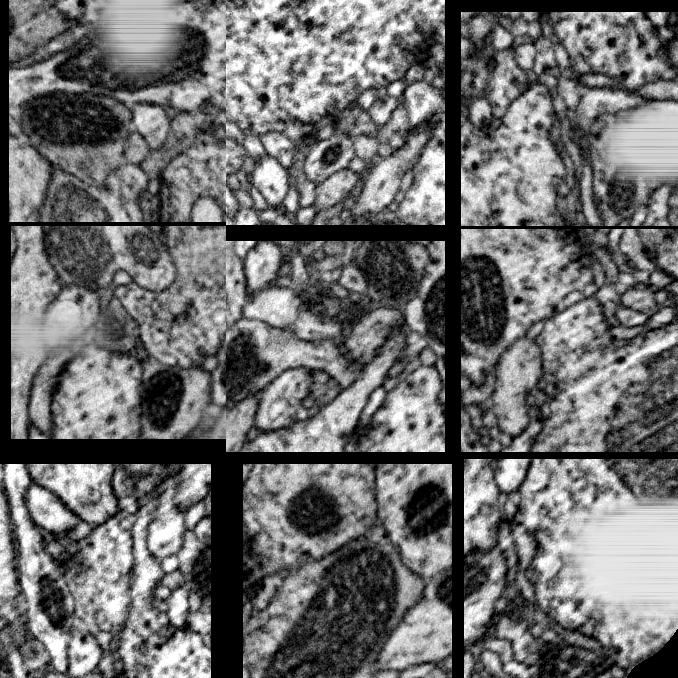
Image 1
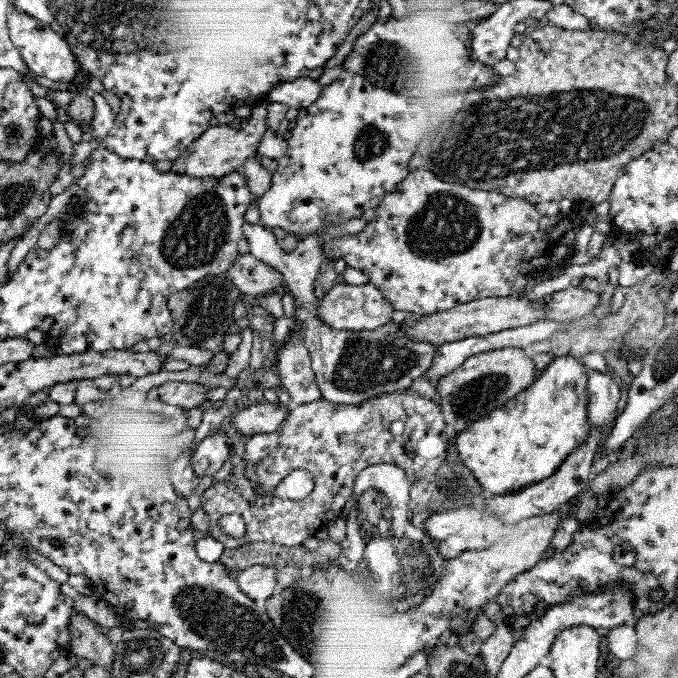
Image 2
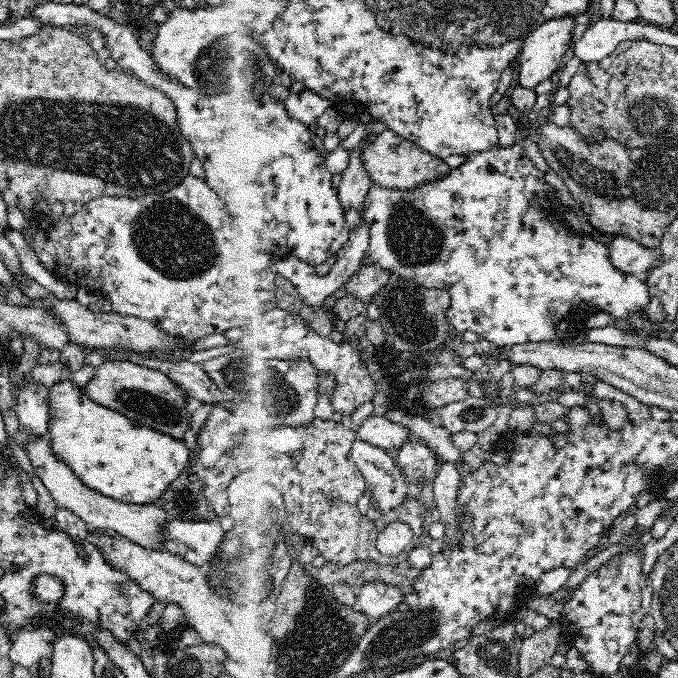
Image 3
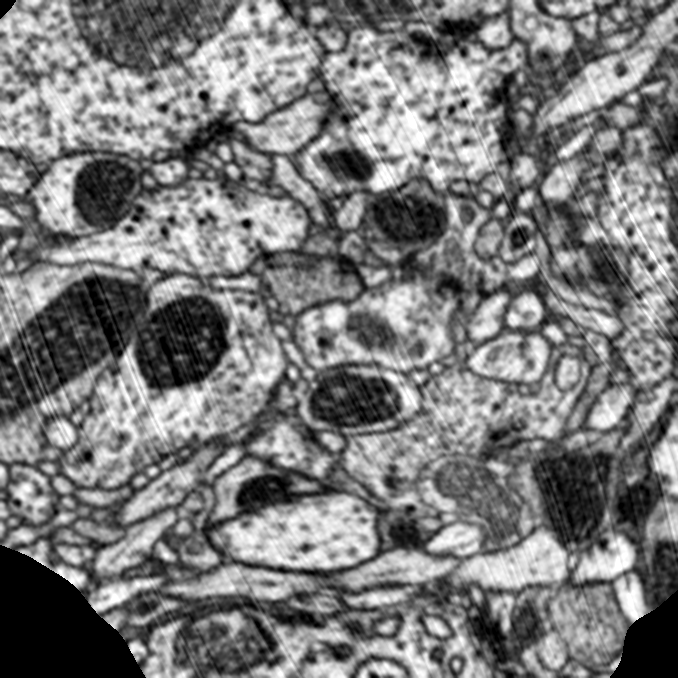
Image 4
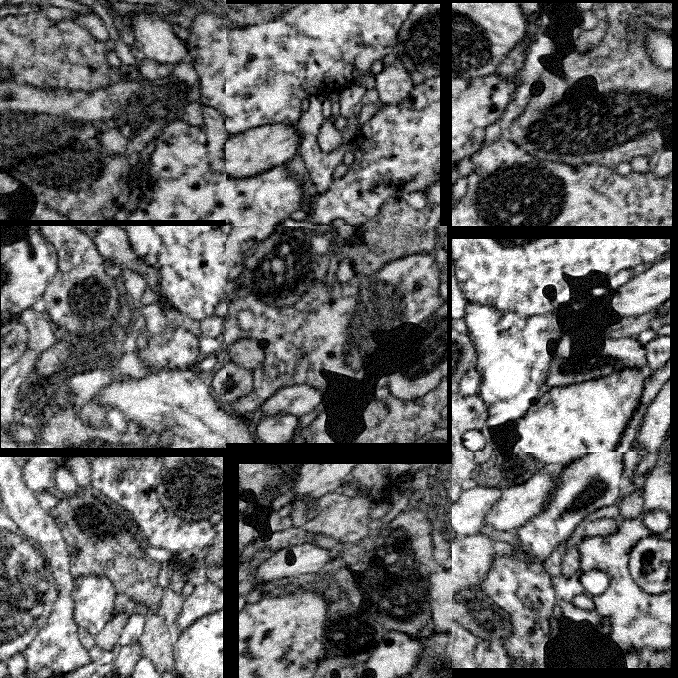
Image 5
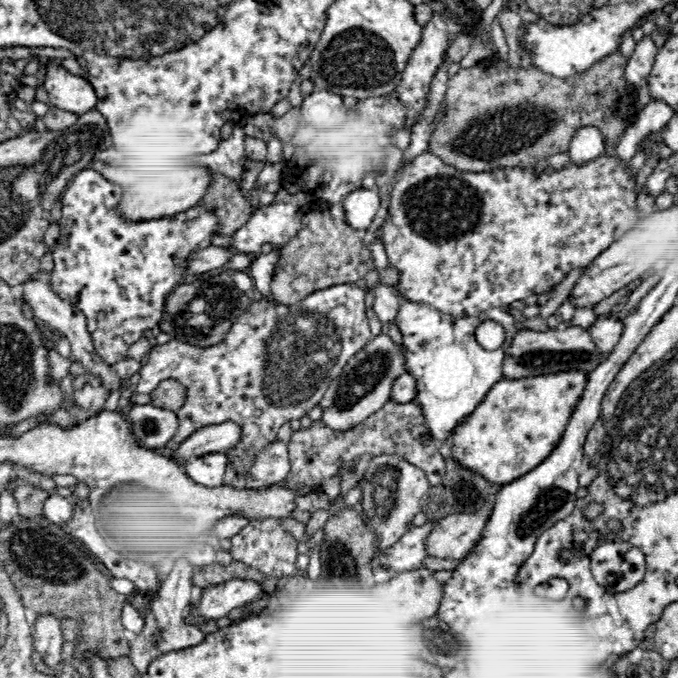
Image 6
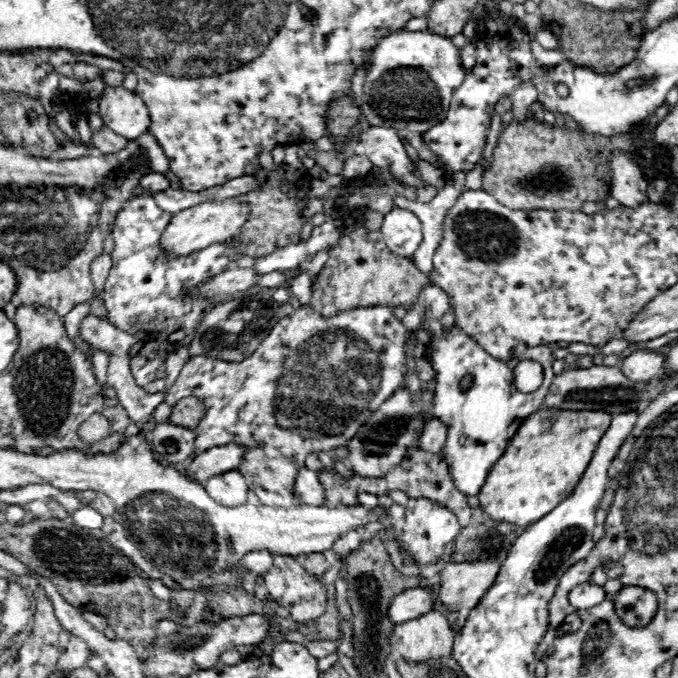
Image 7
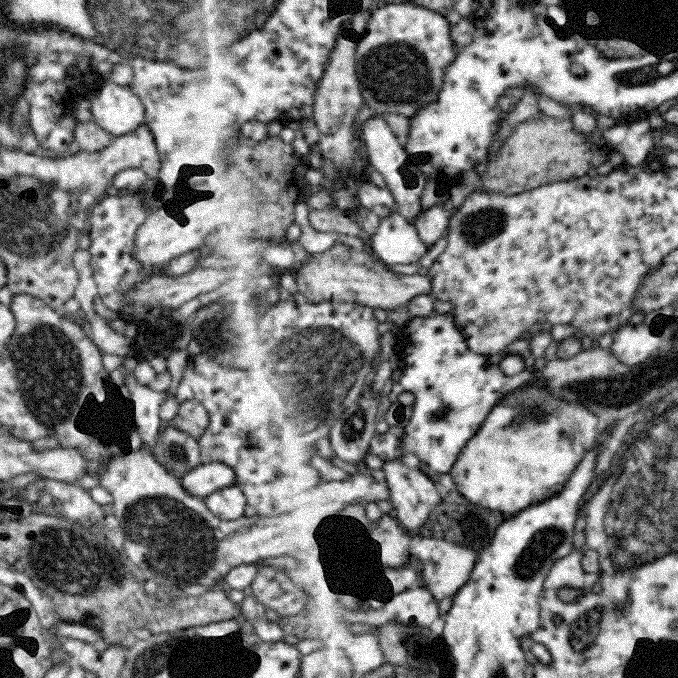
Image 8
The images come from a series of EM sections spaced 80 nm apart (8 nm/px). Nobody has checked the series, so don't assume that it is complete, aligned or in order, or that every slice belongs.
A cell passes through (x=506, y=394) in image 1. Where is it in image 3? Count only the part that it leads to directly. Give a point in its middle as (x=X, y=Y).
(x=398, y=165)

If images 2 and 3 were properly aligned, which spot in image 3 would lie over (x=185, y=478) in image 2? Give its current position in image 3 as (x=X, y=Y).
(x=437, y=479)

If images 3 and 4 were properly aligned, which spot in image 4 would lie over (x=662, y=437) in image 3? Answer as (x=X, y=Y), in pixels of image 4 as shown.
(x=643, y=112)

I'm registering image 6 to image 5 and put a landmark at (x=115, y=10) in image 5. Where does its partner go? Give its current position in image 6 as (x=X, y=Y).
(x=22, y=58)

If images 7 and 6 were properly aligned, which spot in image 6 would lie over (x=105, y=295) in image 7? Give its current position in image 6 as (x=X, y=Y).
(x=55, y=269)

